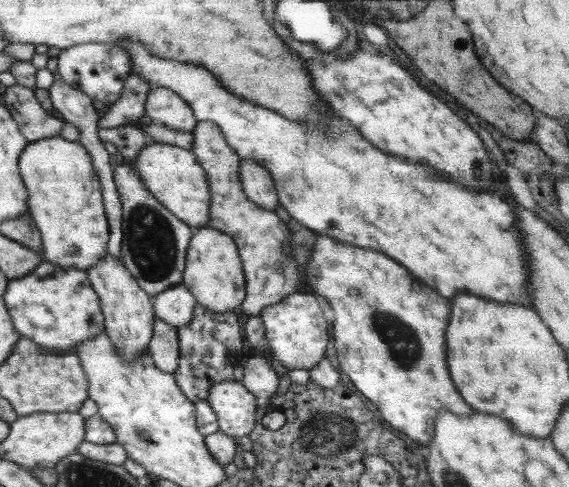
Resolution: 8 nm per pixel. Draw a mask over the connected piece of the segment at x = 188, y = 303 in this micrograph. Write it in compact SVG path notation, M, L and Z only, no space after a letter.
M183 284L173 285L171 289L154 295L153 299L155 316L177 331L190 324L198 304L193 293Z

